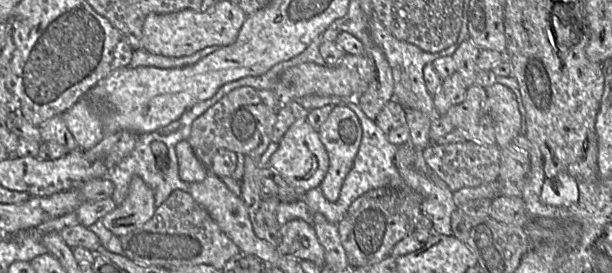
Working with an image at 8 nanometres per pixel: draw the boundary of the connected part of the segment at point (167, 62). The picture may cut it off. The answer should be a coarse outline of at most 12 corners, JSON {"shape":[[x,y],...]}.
{"shape":[[212,45],[190,56],[169,57],[134,50],[129,67],[180,68],[223,46]]}

